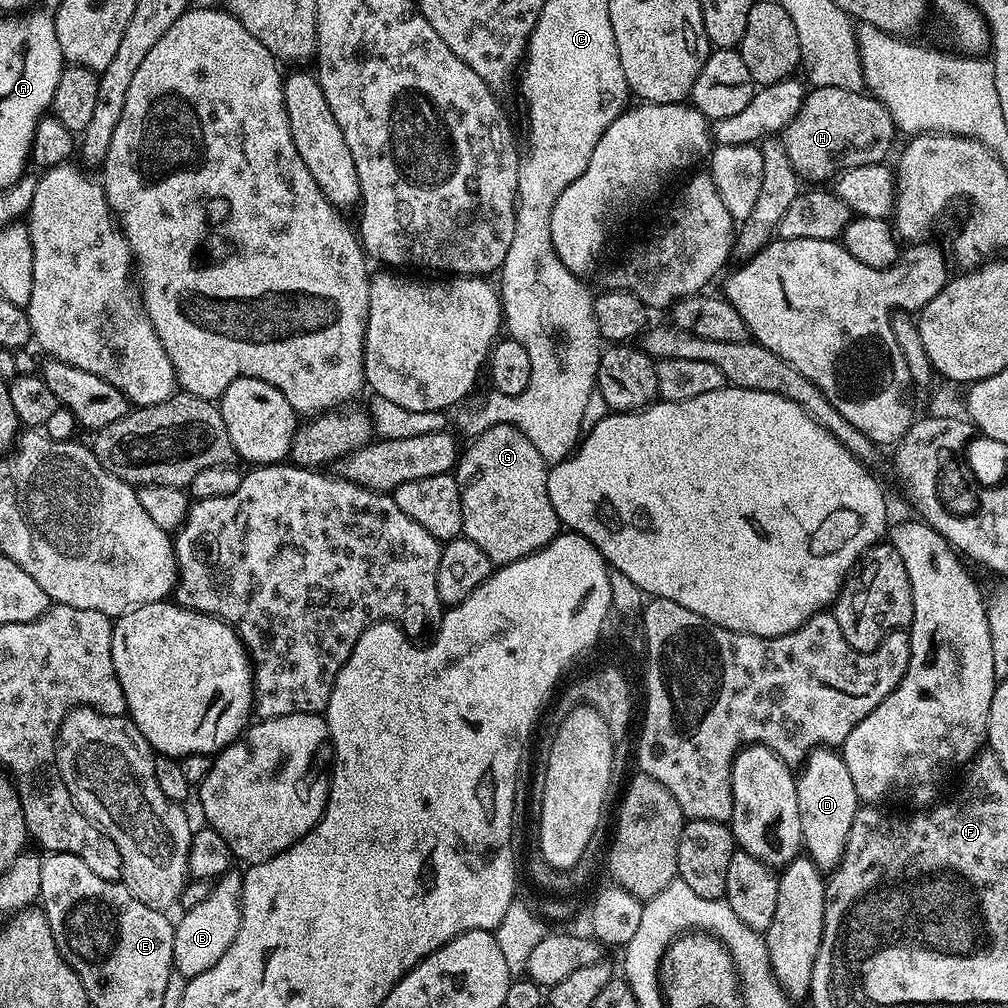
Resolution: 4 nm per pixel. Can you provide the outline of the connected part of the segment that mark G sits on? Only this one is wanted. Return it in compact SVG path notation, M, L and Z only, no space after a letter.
M495 424L481 436L475 437L468 449L459 453L454 475L460 483L460 501L462 502L463 535L472 540L492 559L493 565L509 564L539 552L541 548L559 536L562 525L554 506L548 497L548 469L542 454L534 450L534 445L522 430L512 424Z

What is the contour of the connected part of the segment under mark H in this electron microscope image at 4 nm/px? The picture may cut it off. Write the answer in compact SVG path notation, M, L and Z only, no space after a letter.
M812 88L782 133L790 162L805 181L824 180L845 168L881 163L895 136L897 126L881 100L863 91L837 88Z

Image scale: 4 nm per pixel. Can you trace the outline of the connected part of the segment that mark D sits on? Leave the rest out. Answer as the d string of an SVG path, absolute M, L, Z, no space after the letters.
M821 746L813 748L811 754L805 758L795 779L803 851L809 860L820 867L821 872L831 874L840 865L850 836L850 822L854 822L858 807L850 770L846 770L843 755L835 747Z

